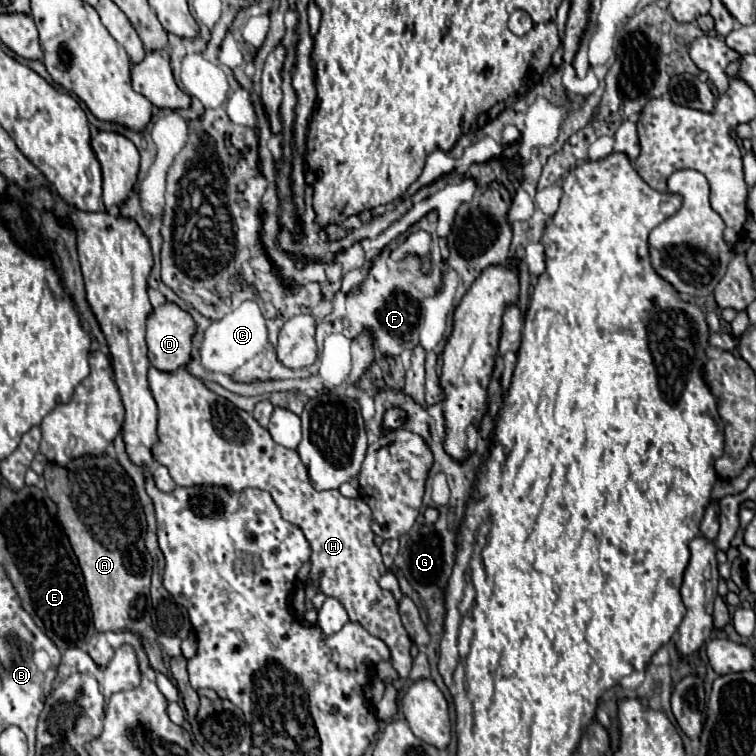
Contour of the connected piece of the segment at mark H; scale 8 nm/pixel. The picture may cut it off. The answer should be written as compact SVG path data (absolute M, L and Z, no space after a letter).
M150 368L148 372L150 390L154 394L154 400L158 404L158 444L152 448L156 460L170 470L172 480L176 486L218 486L226 488L230 492L242 492L244 488L260 488L272 494L274 502L280 508L280 514L284 520L300 528L310 542L312 556L310 556L310 576L308 582L316 582L320 592L324 596L340 600L344 606L350 622L360 624L366 628L372 636L380 638L390 648L390 662L392 668L398 672L400 678L408 678L412 668L412 640L408 638L408 632L404 630L398 614L398 602L392 596L392 592L378 586L380 576L386 572L382 564L380 550L374 546L374 532L370 530L370 508L362 498L346 498L338 490L314 490L304 464L298 460L298 452L284 448L276 444L266 428L262 428L252 414L246 410L240 410L238 406L232 406L226 398L214 394L210 388L204 386L202 380L188 374L184 368L166 374L156 368Z

